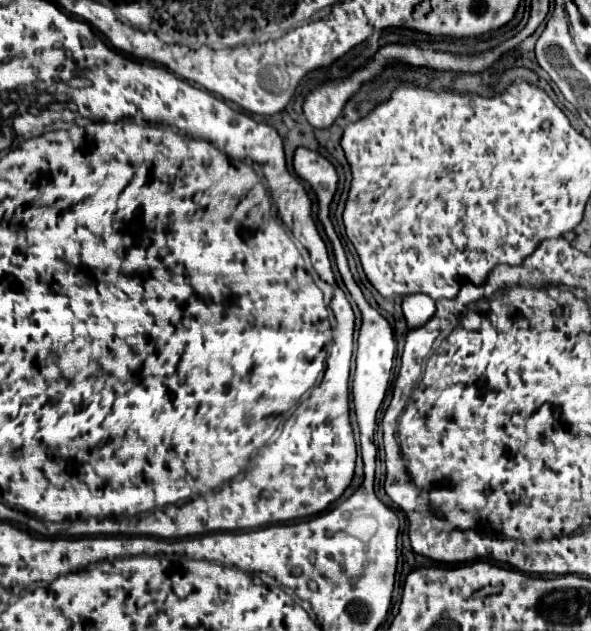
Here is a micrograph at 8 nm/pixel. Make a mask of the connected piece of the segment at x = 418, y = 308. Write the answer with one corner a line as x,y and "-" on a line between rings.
412,294
404,298
402,310
408,322
408,328
418,328
432,318
432,314
436,312
436,306
434,306
434,300
428,300
428,296

